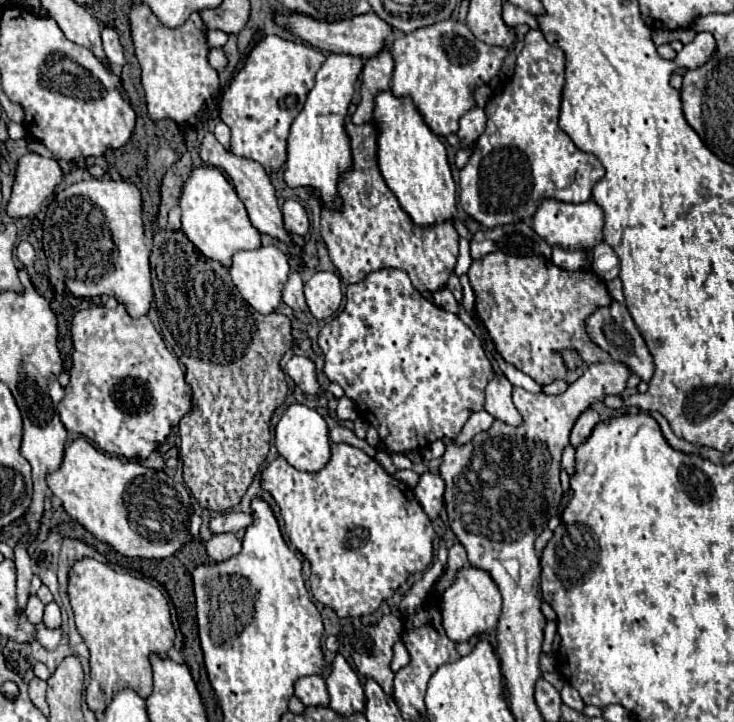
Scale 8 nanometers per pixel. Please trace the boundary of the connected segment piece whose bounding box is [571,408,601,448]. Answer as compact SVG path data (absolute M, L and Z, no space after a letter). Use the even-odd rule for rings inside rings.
M587 408L575 422L573 430L571 430L571 444L577 448L593 430L593 426L599 422L599 412L595 412L593 408Z

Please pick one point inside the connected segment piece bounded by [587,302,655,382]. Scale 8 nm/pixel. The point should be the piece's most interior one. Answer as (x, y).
(613, 329)

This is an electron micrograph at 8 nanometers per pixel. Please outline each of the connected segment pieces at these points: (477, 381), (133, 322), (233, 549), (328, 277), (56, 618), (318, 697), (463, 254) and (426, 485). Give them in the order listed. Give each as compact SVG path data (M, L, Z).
M375 270L361 282L349 284L345 298L345 310L319 332L319 348L325 356L327 378L345 390L345 396L353 400L359 418L377 428L381 442L393 454L427 448L441 438L455 438L469 416L483 410L485 386L495 378L481 338L475 336L457 314L425 300L411 284L405 270Z
M93 304L79 310L73 316L73 368L69 372L71 382L65 388L65 398L61 400L61 422L67 430L87 436L97 448L107 454L121 454L133 460L149 458L169 436L169 432L179 424L179 420L189 414L193 404L193 394L185 382L185 372L179 366L177 356L167 350L163 338L155 330L149 316L131 318L123 304L115 310L101 304Z
M213 534L207 544L207 554L211 560L227 560L241 550L241 540L235 534Z
M315 272L305 282L305 300L317 320L329 320L341 306L341 280L335 272Z
M51 602L51 604L45 606L43 624L45 624L45 628L49 628L49 630L55 630L55 628L61 626L61 612L59 612L59 606L57 606L55 602Z
M305 676L295 682L295 696L305 706L329 706L329 692L327 682L323 676Z
M465 238L459 239L459 258L457 258L457 276L465 274L471 266L471 256L469 256L469 242Z
M431 472L421 474L421 480L415 488L415 498L419 500L431 522L439 518L439 512L443 508L443 492L445 492L445 482L439 474Z

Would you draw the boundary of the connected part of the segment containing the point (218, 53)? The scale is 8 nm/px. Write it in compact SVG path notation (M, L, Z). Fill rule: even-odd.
M211 48L211 52L209 52L209 64L211 64L217 72L221 72L221 70L227 66L227 58L225 58L225 54L223 54L221 48Z

